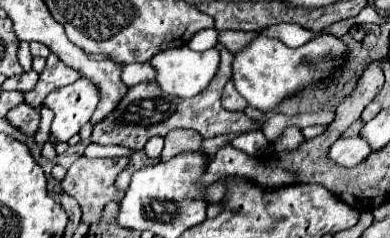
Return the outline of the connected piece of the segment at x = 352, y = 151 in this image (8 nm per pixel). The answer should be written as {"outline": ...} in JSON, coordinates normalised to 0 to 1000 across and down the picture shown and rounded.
{"outline":[[[869,576],[838,634],[838,668],[869,702],[910,702],[946,643],[951,618],[926,576]]]}

